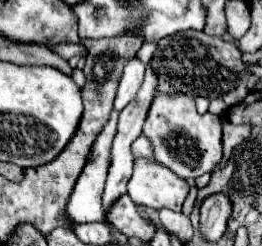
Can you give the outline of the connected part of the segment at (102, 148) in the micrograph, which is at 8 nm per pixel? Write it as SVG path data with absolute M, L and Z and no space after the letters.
M112 112L110 120L106 122L106 126L102 128L102 132L96 136L92 148L90 148L90 158L74 186L74 192L68 200L66 206L66 216L70 216L72 224L84 224L84 222L106 222L104 210L102 210L102 192L104 192L104 182L106 182L106 174L110 168L110 150L112 150L112 140L114 140L114 132L116 132L116 122L118 122L118 112Z

